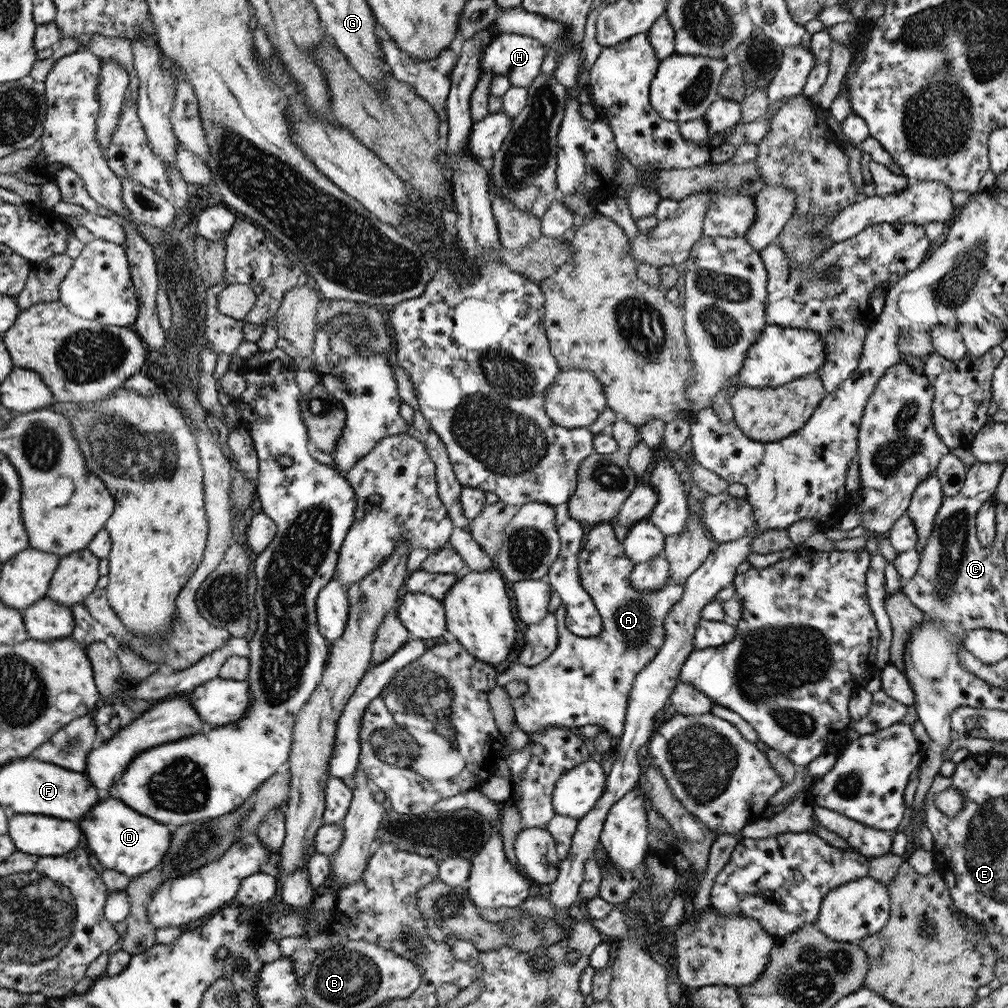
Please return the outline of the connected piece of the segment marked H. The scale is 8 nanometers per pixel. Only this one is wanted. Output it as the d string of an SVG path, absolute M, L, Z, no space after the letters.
M500 33L487 48L484 48L480 72L492 71L495 76L508 76L512 86L527 88L537 78L540 68L542 49L536 38L514 33Z

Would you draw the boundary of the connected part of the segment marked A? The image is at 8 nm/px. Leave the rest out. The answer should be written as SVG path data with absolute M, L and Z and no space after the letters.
M608 523L597 524L586 536L586 544L580 550L580 583L588 591L595 604L601 621L602 632L596 636L581 637L568 630L565 623L566 607L562 604L555 612L559 640L556 650L546 660L536 666L527 667L518 662L510 664L504 671L498 671L496 682L506 686L518 682L524 685L524 694L512 697L515 721L526 734L542 731L548 727L564 727L577 730L586 724L597 724L613 736L622 736L626 718L628 694L633 690L632 684L636 675L658 654L664 644L666 629L664 620L671 610L674 592L680 592L682 585L670 583L652 591L640 591L630 583L635 564L621 551L622 546Z

